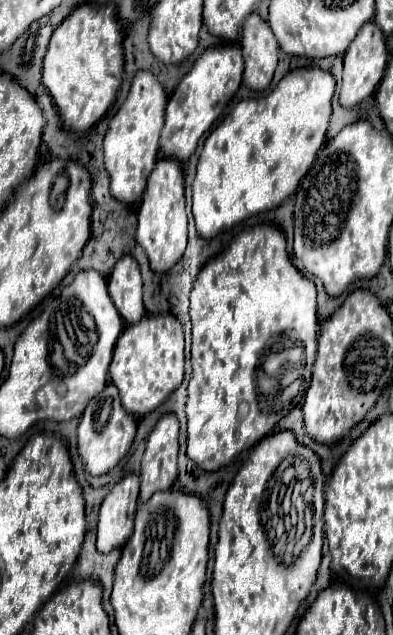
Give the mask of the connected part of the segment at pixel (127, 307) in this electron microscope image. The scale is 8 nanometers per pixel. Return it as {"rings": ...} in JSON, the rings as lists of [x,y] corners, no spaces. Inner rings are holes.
{"rings":[[[125,253],[113,267],[107,279],[109,297],[125,323],[137,323],[145,315],[143,307],[143,281],[139,263],[131,257],[131,253]]]}

